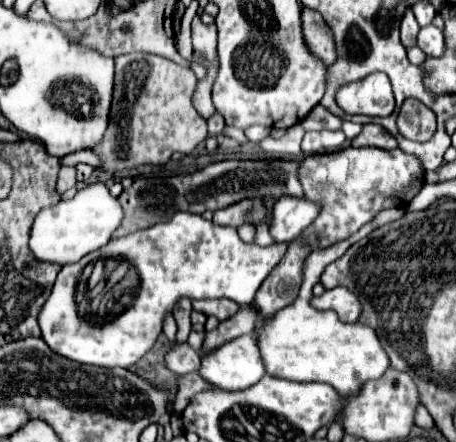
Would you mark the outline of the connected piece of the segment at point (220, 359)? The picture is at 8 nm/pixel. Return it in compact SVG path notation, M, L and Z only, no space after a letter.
M254 334L240 336L236 340L230 340L226 344L222 344L220 348L216 348L216 350L212 350L208 354L202 354L198 374L206 382L210 382L212 386L222 388L222 390L244 390L244 388L250 388L252 384L256 384L266 374L264 368L262 368L262 358L260 358L258 346L256 346L256 336Z

